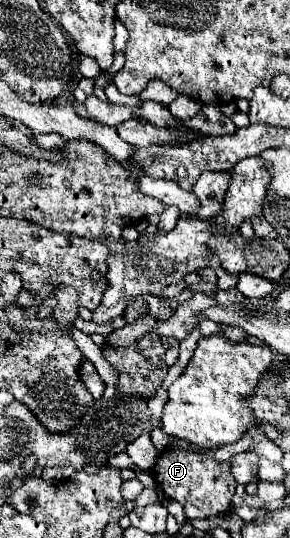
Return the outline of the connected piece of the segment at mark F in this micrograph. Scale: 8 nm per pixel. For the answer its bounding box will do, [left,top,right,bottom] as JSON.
[151,447,237,519]

